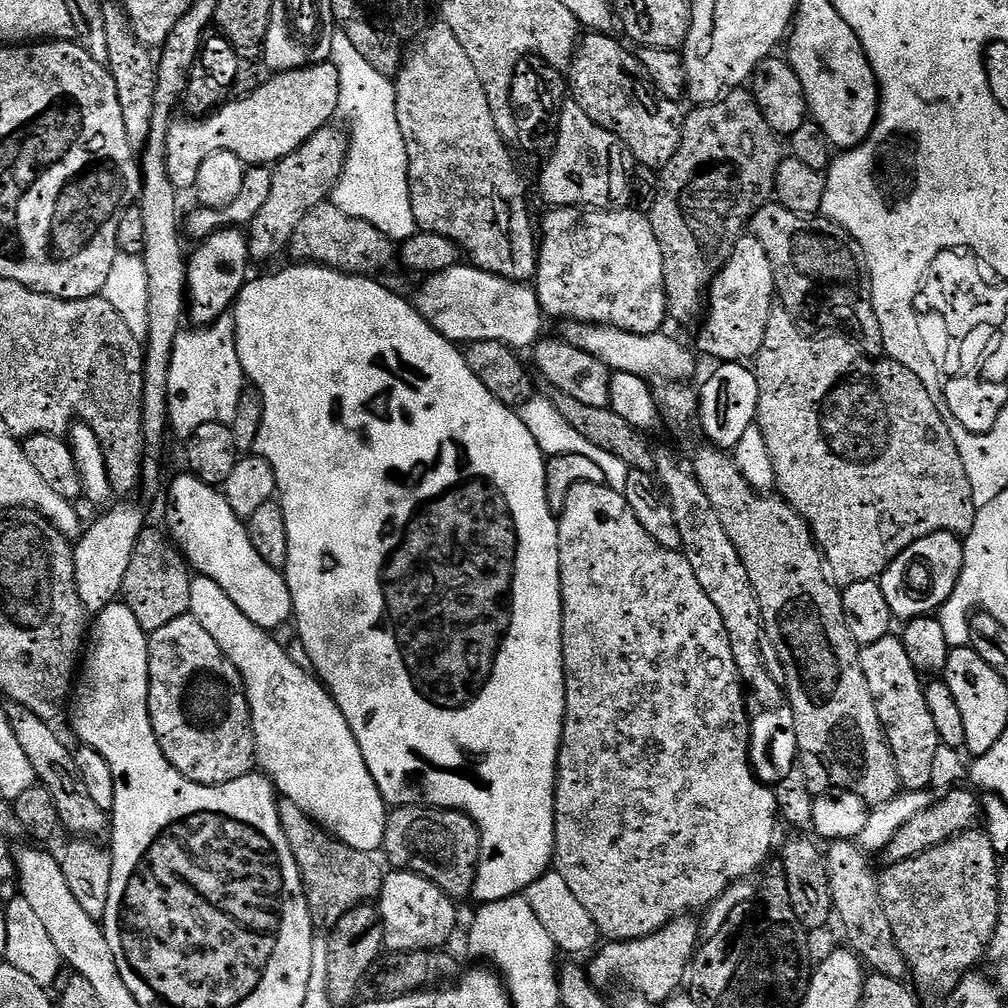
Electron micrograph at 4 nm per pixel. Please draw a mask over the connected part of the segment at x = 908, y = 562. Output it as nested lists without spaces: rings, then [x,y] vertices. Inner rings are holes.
[[[935,532],[926,538],[918,538],[878,577],[882,586],[882,598],[890,606],[897,621],[907,622],[919,616],[931,616],[954,594],[964,565],[964,542],[952,532]]]

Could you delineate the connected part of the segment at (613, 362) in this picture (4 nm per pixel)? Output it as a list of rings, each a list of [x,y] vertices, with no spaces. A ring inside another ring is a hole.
[[[568,322],[563,325],[563,339],[578,350],[598,358],[612,372],[625,372],[641,376],[649,382],[688,382],[696,372],[696,360],[676,340],[664,336],[663,331],[652,332],[648,336],[639,336],[633,332],[623,332],[609,328],[606,324],[587,322]]]

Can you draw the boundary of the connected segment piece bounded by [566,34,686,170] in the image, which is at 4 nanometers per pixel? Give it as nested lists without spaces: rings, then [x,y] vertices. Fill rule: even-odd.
[[[588,35],[577,43],[572,64],[566,70],[571,99],[586,110],[586,118],[620,139],[639,167],[662,170],[670,158],[678,154],[684,133],[685,109],[680,109],[677,101],[667,100],[657,92],[652,81],[645,78],[639,59],[633,53],[631,56],[615,40],[615,35]]]

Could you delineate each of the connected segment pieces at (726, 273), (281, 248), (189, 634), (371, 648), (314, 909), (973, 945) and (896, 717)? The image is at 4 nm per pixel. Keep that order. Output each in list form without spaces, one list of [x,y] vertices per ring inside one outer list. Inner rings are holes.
[[[751,234],[740,237],[734,254],[723,270],[713,278],[706,293],[708,317],[700,328],[700,348],[704,352],[720,352],[724,362],[751,361],[766,338],[766,322],[770,318],[776,296],[776,279],[768,252]]]
[[[329,124],[319,128],[298,150],[276,162],[272,170],[270,195],[246,232],[249,257],[255,263],[280,256],[283,252],[285,255],[302,218],[314,206],[325,203],[331,197],[345,166],[348,145],[349,135]]]
[[[191,614],[148,637],[148,716],[164,757],[195,784],[234,782],[257,767],[242,678]]]
[[[300,262],[300,263],[297,263],[297,264],[296,264],[296,265],[295,265],[295,266],[292,266],[292,267],[296,267],[296,268],[284,268],[284,269],[282,269],[282,270],[281,270],[281,272],[276,272],[276,273],[274,273],[274,274],[273,274],[273,276],[264,276],[264,277],[262,277],[262,278],[261,278],[261,280],[256,280],[256,278],[252,278],[252,279],[249,279],[249,281],[248,281],[248,283],[247,283],[247,284],[245,284],[245,286],[244,286],[244,289],[243,289],[243,290],[241,290],[241,291],[240,291],[240,296],[239,296],[239,297],[238,297],[238,299],[236,299],[236,302],[235,302],[235,305],[234,305],[234,315],[235,315],[235,318],[236,318],[236,345],[237,345],[237,346],[238,346],[238,358],[239,358],[239,359],[240,359],[240,361],[241,361],[241,362],[242,362],[242,370],[243,370],[243,371],[244,371],[244,374],[245,374],[245,377],[246,377],[246,380],[247,380],[247,383],[248,383],[248,384],[249,384],[249,385],[251,385],[251,387],[253,387],[253,388],[255,388],[255,389],[256,389],[256,391],[257,391],[257,392],[259,392],[259,393],[260,393],[260,397],[261,397],[261,398],[262,398],[262,402],[263,402],[263,403],[264,403],[264,405],[263,405],[263,406],[262,406],[262,422],[261,422],[261,423],[260,423],[260,435],[259,435],[259,437],[258,437],[258,455],[259,455],[259,456],[261,456],[261,457],[262,457],[262,458],[266,458],[266,462],[270,462],[270,466],[271,466],[271,467],[272,467],[272,469],[273,469],[273,470],[274,470],[274,478],[275,478],[275,479],[276,479],[276,491],[277,491],[277,493],[278,493],[278,502],[279,502],[279,503],[280,503],[280,505],[281,505],[281,506],[282,506],[282,510],[283,510],[283,511],[284,511],[284,513],[285,513],[285,514],[286,514],[286,538],[287,538],[287,539],[288,539],[288,565],[286,565],[286,566],[285,566],[285,568],[284,568],[284,569],[282,569],[282,571],[283,571],[283,574],[284,574],[284,579],[285,579],[285,580],[287,580],[287,581],[288,581],[288,589],[289,589],[289,590],[290,590],[290,598],[291,598],[291,599],[292,599],[292,611],[293,611],[293,613],[294,613],[294,623],[295,623],[295,625],[296,625],[296,635],[297,635],[297,637],[298,637],[298,639],[299,639],[299,640],[300,640],[300,641],[301,641],[301,642],[302,642],[302,646],[306,646],[306,654],[310,654],[310,662],[311,662],[311,663],[312,663],[312,667],[311,667],[311,671],[312,671],[312,672],[313,672],[313,673],[315,673],[315,675],[316,675],[316,676],[317,676],[317,677],[318,677],[318,679],[319,679],[319,681],[320,681],[320,683],[321,683],[321,684],[323,684],[323,685],[324,685],[324,687],[325,687],[325,688],[327,688],[327,689],[328,689],[328,691],[329,691],[329,692],[331,692],[331,694],[332,694],[332,697],[334,697],[334,698],[335,698],[335,700],[336,700],[336,705],[337,705],[337,706],[338,706],[338,710],[342,710],[342,714],[343,714],[343,715],[344,715],[344,717],[345,717],[345,718],[346,718],[346,722],[350,722],[350,730],[351,730],[351,731],[352,731],[352,733],[353,733],[353,734],[354,734],[354,738],[355,738],[355,739],[356,739],[356,741],[357,741],[357,742],[358,742],[358,746],[359,746],[359,747],[360,747],[360,749],[361,749],[361,750],[362,750],[362,758],[366,758],[366,766],[367,766],[367,767],[368,767],[368,769],[369,769],[369,770],[370,770],[370,774],[371,774],[371,775],[372,775],[372,777],[373,777],[373,778],[374,778],[374,782],[375,782],[375,783],[376,783],[376,785],[377,785],[377,786],[378,786],[378,790],[379,790],[379,791],[380,791],[380,793],[381,793],[381,794],[382,794],[382,798],[383,798],[383,799],[384,799],[384,803],[385,803],[385,804],[387,804],[387,805],[389,805],[389,806],[427,806],[427,807],[430,807],[430,808],[455,808],[455,809],[456,809],[456,811],[457,811],[457,812],[465,812],[465,814],[467,814],[467,816],[469,816],[469,818],[470,818],[470,819],[472,819],[472,821],[473,821],[473,822],[474,822],[474,823],[475,823],[475,824],[477,824],[477,826],[479,826],[479,827],[480,827],[480,861],[478,861],[478,862],[477,862],[477,864],[476,864],[476,881],[475,881],[475,882],[474,882],[474,886],[473,886],[473,887],[472,887],[472,894],[471,894],[471,899],[472,899],[472,900],[473,900],[473,901],[475,901],[475,900],[476,900],[476,901],[475,901],[475,903],[476,903],[476,904],[477,904],[477,905],[481,905],[481,904],[489,904],[489,903],[490,903],[490,902],[498,902],[498,901],[499,901],[499,900],[505,900],[505,899],[506,899],[506,898],[510,898],[510,897],[511,897],[511,896],[519,896],[519,895],[521,895],[521,894],[524,894],[524,893],[527,893],[527,891],[528,891],[528,888],[529,888],[529,886],[531,886],[531,885],[532,885],[532,883],[534,883],[534,882],[535,882],[535,881],[536,881],[536,879],[537,879],[537,878],[538,878],[538,877],[539,877],[539,876],[543,876],[543,875],[544,875],[544,873],[545,873],[545,872],[547,872],[547,871],[549,871],[549,868],[550,868],[550,865],[551,865],[551,864],[552,864],[552,856],[553,856],[553,855],[554,855],[554,854],[555,854],[555,852],[556,852],[556,839],[555,839],[555,838],[554,838],[554,814],[555,814],[555,813],[556,813],[556,811],[555,811],[555,810],[554,810],[554,798],[555,798],[555,797],[556,797],[556,759],[557,759],[557,758],[558,758],[558,754],[559,754],[559,753],[560,753],[560,743],[561,743],[561,742],[562,742],[562,734],[563,734],[563,733],[564,733],[564,711],[565,711],[565,710],[566,710],[566,690],[565,690],[565,689],[564,689],[564,678],[565,678],[565,675],[566,675],[566,673],[565,673],[565,670],[564,670],[564,655],[563,655],[563,654],[562,654],[562,622],[563,622],[563,621],[564,621],[564,611],[563,611],[563,610],[562,610],[562,598],[561,598],[561,597],[560,597],[560,555],[559,555],[559,554],[558,554],[558,520],[557,520],[557,517],[556,517],[556,516],[555,516],[555,515],[554,515],[554,513],[553,513],[553,512],[552,512],[552,511],[551,511],[551,510],[550,510],[550,506],[549,506],[549,505],[548,505],[548,503],[547,503],[547,502],[546,502],[546,457],[545,457],[545,455],[544,455],[544,452],[543,452],[543,450],[541,450],[541,449],[540,449],[540,447],[539,447],[539,446],[538,446],[538,442],[534,442],[534,438],[533,438],[533,436],[531,436],[531,434],[530,434],[530,430],[526,430],[526,426],[525,426],[525,425],[524,425],[524,423],[523,423],[523,422],[521,422],[521,421],[520,421],[520,417],[519,417],[519,415],[517,415],[517,413],[516,413],[516,412],[515,412],[515,411],[513,411],[513,409],[511,409],[511,408],[508,408],[508,407],[506,407],[506,406],[505,406],[505,404],[503,404],[503,403],[502,403],[502,402],[498,402],[498,398],[494,398],[494,394],[490,394],[490,390],[486,390],[486,386],[482,386],[482,382],[478,382],[478,378],[474,378],[474,370],[470,370],[470,366],[466,366],[466,358],[465,358],[465,357],[464,357],[464,354],[463,354],[463,351],[461,351],[461,349],[460,349],[460,348],[459,348],[459,347],[457,347],[457,345],[455,345],[455,344],[453,344],[453,343],[452,343],[452,341],[451,341],[451,340],[448,340],[448,339],[446,339],[446,337],[444,337],[444,336],[443,336],[443,335],[442,335],[442,334],[438,334],[438,333],[437,333],[437,332],[436,332],[436,331],[435,331],[435,330],[434,330],[434,326],[430,326],[430,325],[429,325],[429,324],[428,324],[428,323],[427,323],[427,322],[426,322],[426,318],[422,318],[422,314],[421,314],[421,313],[420,313],[420,312],[419,312],[419,310],[417,310],[417,308],[416,308],[416,306],[415,306],[415,303],[412,303],[412,302],[409,302],[409,301],[408,301],[408,304],[407,304],[407,302],[406,302],[406,301],[404,301],[404,300],[403,300],[403,298],[402,298],[402,297],[400,297],[400,296],[399,296],[399,294],[398,294],[398,293],[396,293],[396,292],[391,292],[391,290],[390,290],[390,289],[388,289],[388,288],[387,288],[387,286],[386,286],[386,285],[384,285],[384,284],[379,284],[379,282],[378,282],[378,281],[379,281],[379,279],[376,279],[376,278],[369,278],[369,277],[366,277],[366,276],[351,276],[351,275],[350,275],[350,273],[349,273],[349,272],[340,272],[340,271],[339,271],[339,270],[337,270],[337,268],[326,268],[326,267],[324,267],[324,265],[322,265],[322,264],[310,264],[310,263],[307,263],[307,262]]]
[[[289,800],[279,801],[278,818],[290,842],[290,850],[294,850],[294,862],[298,862],[310,918],[317,929],[331,929],[350,910],[379,899],[386,874],[371,853],[346,846]]]
[[[973,826],[969,828],[968,831],[960,832],[954,838],[950,838],[946,842],[942,842],[938,846],[934,846],[930,850],[926,850],[922,854],[918,854],[914,858],[910,858],[906,862],[898,862],[897,864],[888,864],[887,867],[885,867],[885,869],[886,869],[885,872],[883,873],[881,871],[878,876],[878,883],[880,885],[880,897],[882,898],[882,910],[886,910],[886,922],[890,922],[890,930],[894,934],[894,942],[898,946],[898,950],[902,950],[902,954],[904,955],[904,960],[906,961],[906,963],[908,963],[908,970],[909,970],[911,979],[913,978],[916,979],[917,985],[915,984],[915,987],[919,989],[921,993],[923,993],[922,991],[924,991],[925,994],[928,996],[940,996],[939,998],[947,998],[951,996],[957,984],[960,983],[962,977],[965,974],[971,973],[973,969],[975,969],[972,967],[974,967],[975,964],[978,963],[979,960],[983,958],[984,952],[986,956],[986,953],[989,951],[990,945],[992,943],[992,937],[996,935],[996,923],[998,922],[998,918],[1000,917],[1000,869],[1001,869],[1001,865],[998,863],[998,857],[996,854],[996,851],[994,850],[994,846],[990,842],[988,833],[981,830],[979,827]]]
[[[890,634],[886,638],[878,638],[878,642],[863,645],[860,649],[860,665],[884,727],[884,736],[894,754],[894,766],[898,766],[901,789],[910,792],[931,789],[934,757],[938,755],[941,743],[934,718],[926,707],[921,673],[916,671],[914,662],[910,662],[903,639]]]

